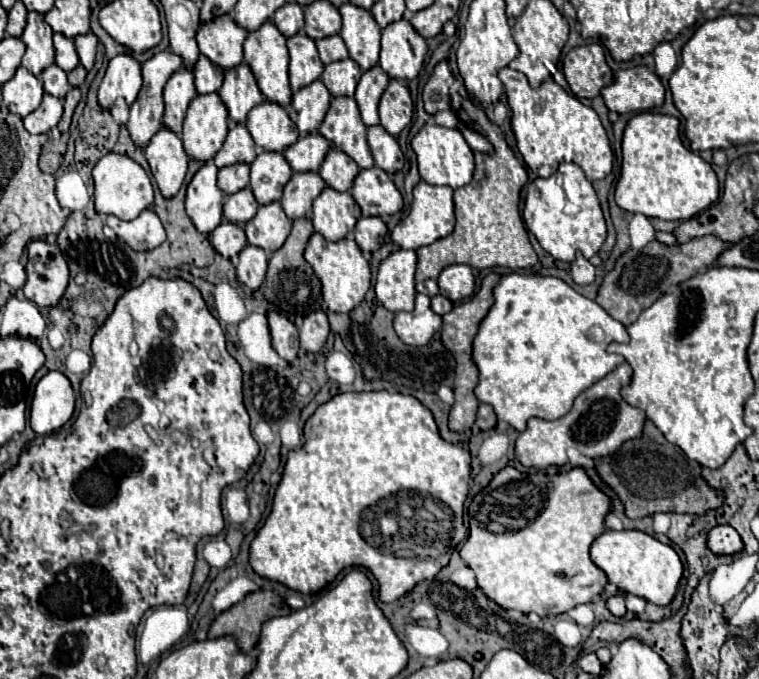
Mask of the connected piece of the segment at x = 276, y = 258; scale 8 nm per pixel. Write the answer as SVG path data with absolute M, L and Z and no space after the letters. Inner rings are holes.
M309 218L295 220L293 230L291 230L287 242L283 244L283 248L273 252L269 258L269 270L267 270L267 278L263 284L263 294L273 310L277 310L279 314L285 314L289 318L297 318L297 316L303 318L305 314L311 314L313 310L321 308L321 282L313 274L313 268L309 266L309 262L305 262L305 258L303 258L303 250L307 246L311 234L313 234L313 224Z

